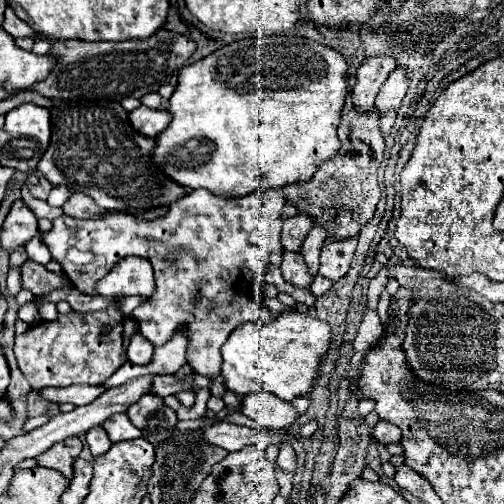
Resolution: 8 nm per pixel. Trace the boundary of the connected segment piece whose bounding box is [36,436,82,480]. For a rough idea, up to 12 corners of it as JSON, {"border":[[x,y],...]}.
{"border":[[72,436],[36,456],[44,468],[54,468],[72,480],[72,464],[82,442]]}

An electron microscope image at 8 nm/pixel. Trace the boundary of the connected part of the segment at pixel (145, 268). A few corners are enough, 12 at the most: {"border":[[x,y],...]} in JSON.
{"border":[[128,256],[104,280],[100,296],[152,296],[154,268]]}

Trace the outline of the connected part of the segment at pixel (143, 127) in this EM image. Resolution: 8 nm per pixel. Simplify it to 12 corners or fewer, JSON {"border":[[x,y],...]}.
{"border":[[140,106],[130,112],[132,126],[156,138],[172,116],[168,110]]}

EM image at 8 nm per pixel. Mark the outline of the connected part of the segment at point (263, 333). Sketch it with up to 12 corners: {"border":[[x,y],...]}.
{"border":[[328,322],[242,324],[222,346],[226,390],[308,394]]}

